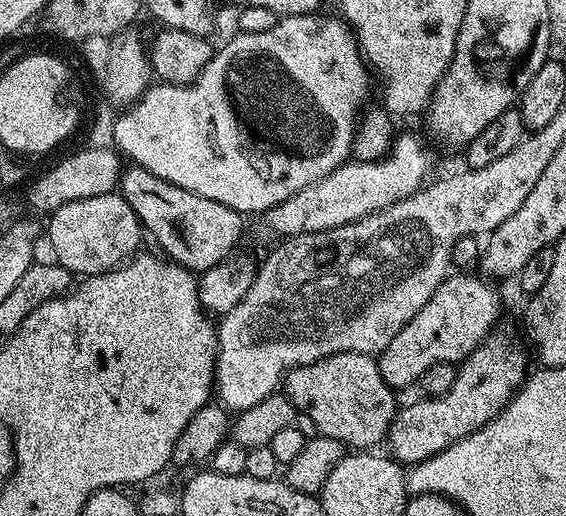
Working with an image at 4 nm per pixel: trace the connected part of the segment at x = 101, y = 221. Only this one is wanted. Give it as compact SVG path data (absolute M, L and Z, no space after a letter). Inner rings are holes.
M118 191L65 203L50 214L48 221L51 222L45 225L45 237L51 240L54 260L65 266L72 275L83 279L118 269L140 248L139 220L133 207L125 203L123 194Z

